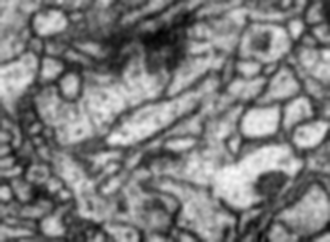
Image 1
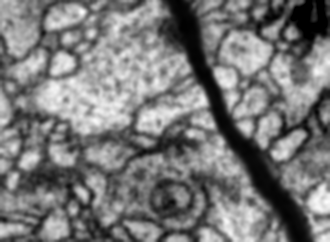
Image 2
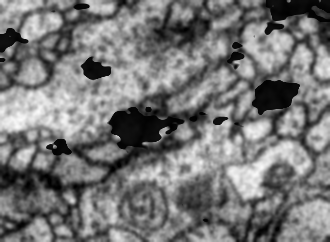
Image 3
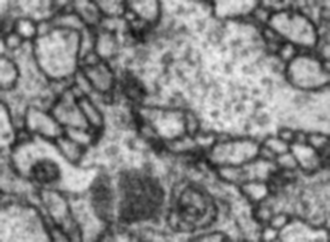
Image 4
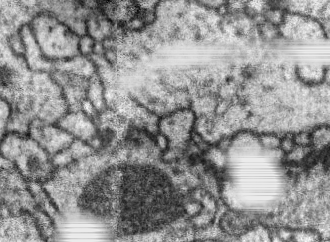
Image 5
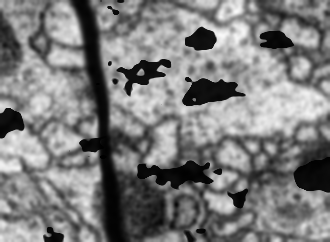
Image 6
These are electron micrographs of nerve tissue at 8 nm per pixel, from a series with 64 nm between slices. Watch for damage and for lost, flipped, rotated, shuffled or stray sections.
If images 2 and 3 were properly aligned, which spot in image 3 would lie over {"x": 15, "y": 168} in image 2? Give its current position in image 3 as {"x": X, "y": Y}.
{"x": 6, "y": 172}

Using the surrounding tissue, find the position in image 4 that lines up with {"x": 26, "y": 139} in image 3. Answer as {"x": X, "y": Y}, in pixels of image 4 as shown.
{"x": 303, "y": 139}

